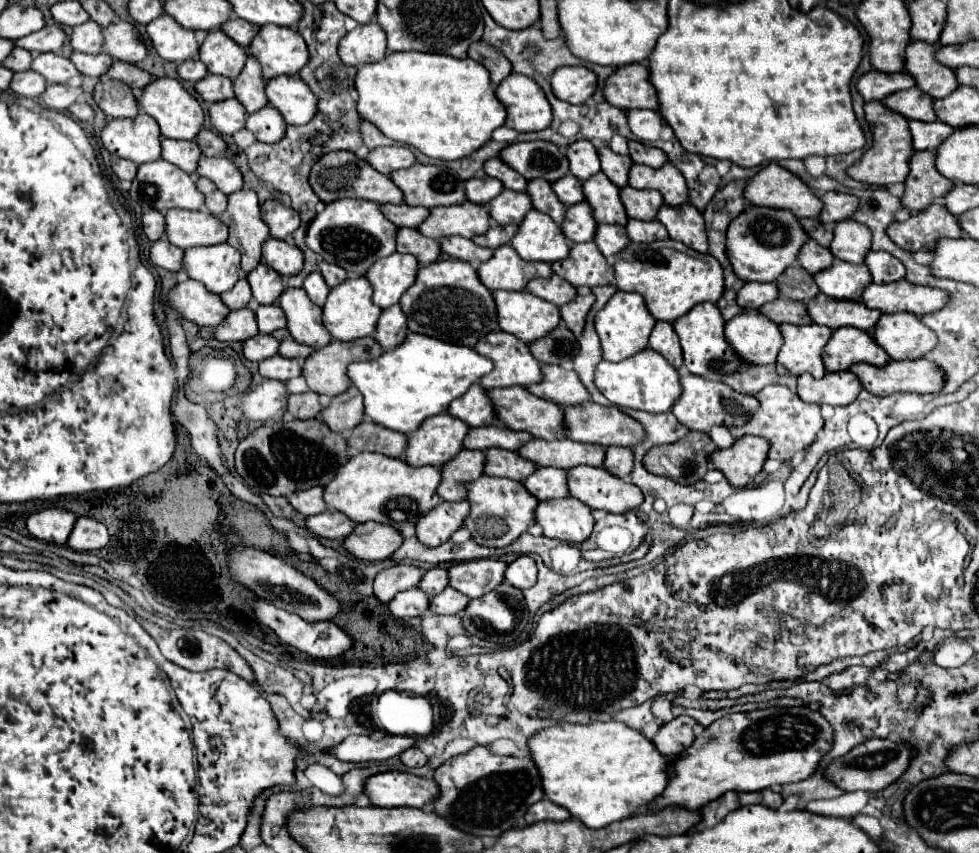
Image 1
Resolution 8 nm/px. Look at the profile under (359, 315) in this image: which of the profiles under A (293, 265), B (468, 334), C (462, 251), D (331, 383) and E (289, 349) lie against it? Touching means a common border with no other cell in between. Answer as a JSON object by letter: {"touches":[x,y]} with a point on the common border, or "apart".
{"A":"apart","B":"apart","C":"apart","D":{"touches":[351,339]},"E":"apart"}

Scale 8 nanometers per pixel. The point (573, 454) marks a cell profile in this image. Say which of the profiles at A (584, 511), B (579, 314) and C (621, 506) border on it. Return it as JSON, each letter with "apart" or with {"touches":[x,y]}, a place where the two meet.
{"A":"apart","B":"apart","C":{"touches":[584,464]}}

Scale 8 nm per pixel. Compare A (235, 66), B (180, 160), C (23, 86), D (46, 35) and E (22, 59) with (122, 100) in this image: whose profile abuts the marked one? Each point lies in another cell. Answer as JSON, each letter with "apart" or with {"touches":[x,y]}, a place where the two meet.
{"A":"apart","B":"apart","C":"apart","D":"apart","E":"apart"}

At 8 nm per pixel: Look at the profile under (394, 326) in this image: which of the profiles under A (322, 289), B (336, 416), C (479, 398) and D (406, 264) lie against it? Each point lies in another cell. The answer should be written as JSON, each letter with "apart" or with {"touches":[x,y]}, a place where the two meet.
{"A":"apart","B":"apart","C":"apart","D":{"touches":[390,306]}}

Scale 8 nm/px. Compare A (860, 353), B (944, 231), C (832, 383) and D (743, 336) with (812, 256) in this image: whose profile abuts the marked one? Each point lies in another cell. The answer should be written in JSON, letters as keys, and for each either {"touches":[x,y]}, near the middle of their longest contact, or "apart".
{"A":"apart","B":"apart","C":"apart","D":"apart"}

